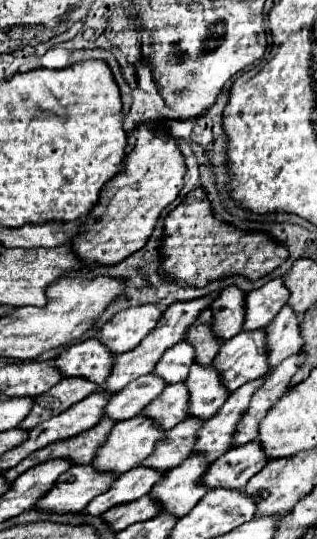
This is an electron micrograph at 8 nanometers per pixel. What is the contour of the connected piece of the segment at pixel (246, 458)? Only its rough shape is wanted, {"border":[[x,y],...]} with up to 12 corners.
{"border":[[259,441],[229,449],[205,485],[245,487],[267,463]]}

